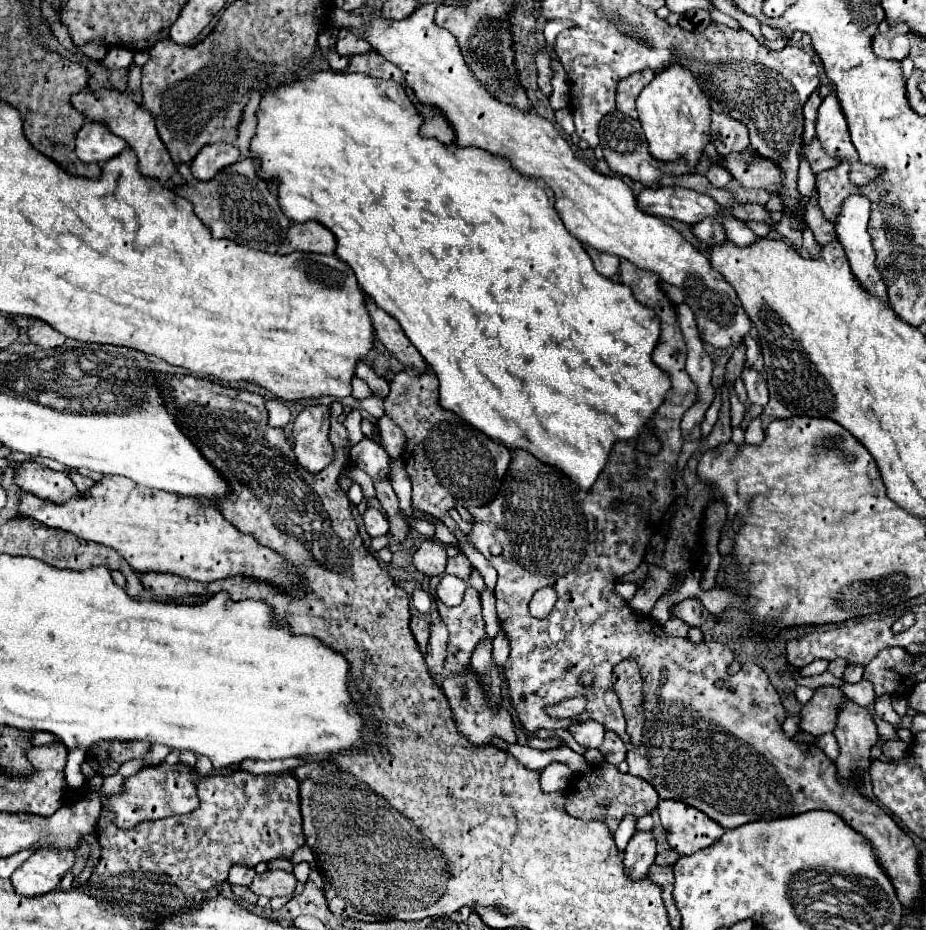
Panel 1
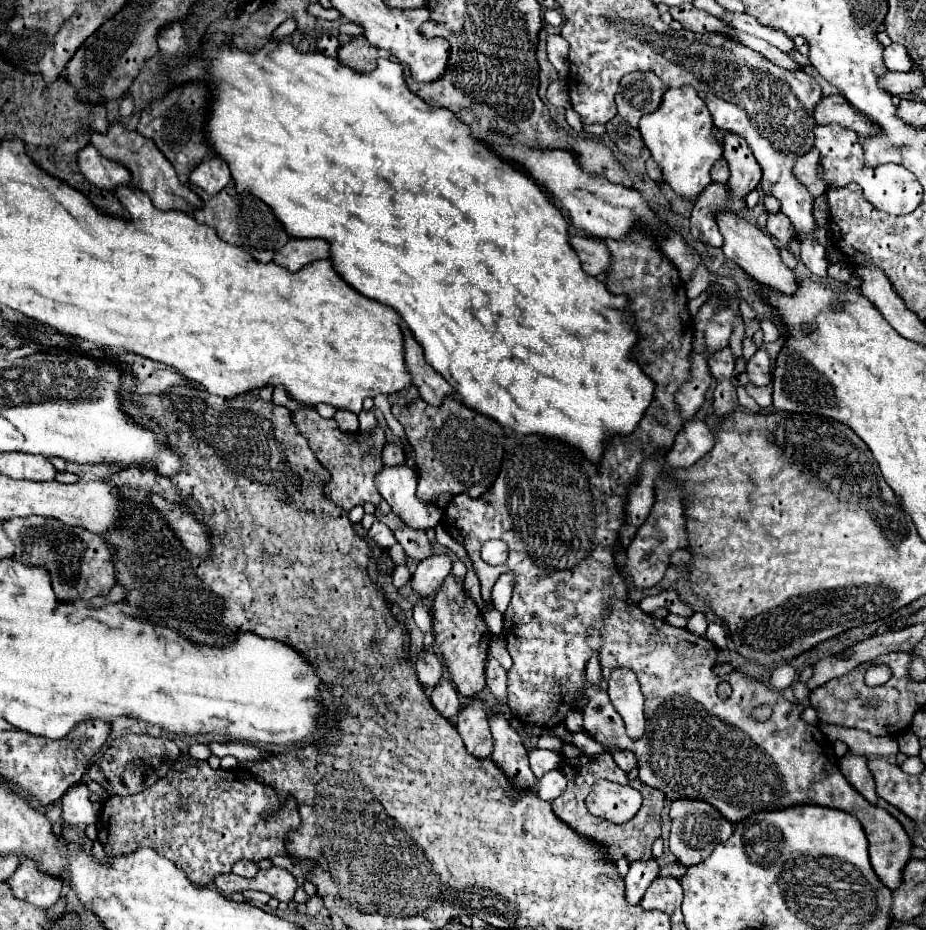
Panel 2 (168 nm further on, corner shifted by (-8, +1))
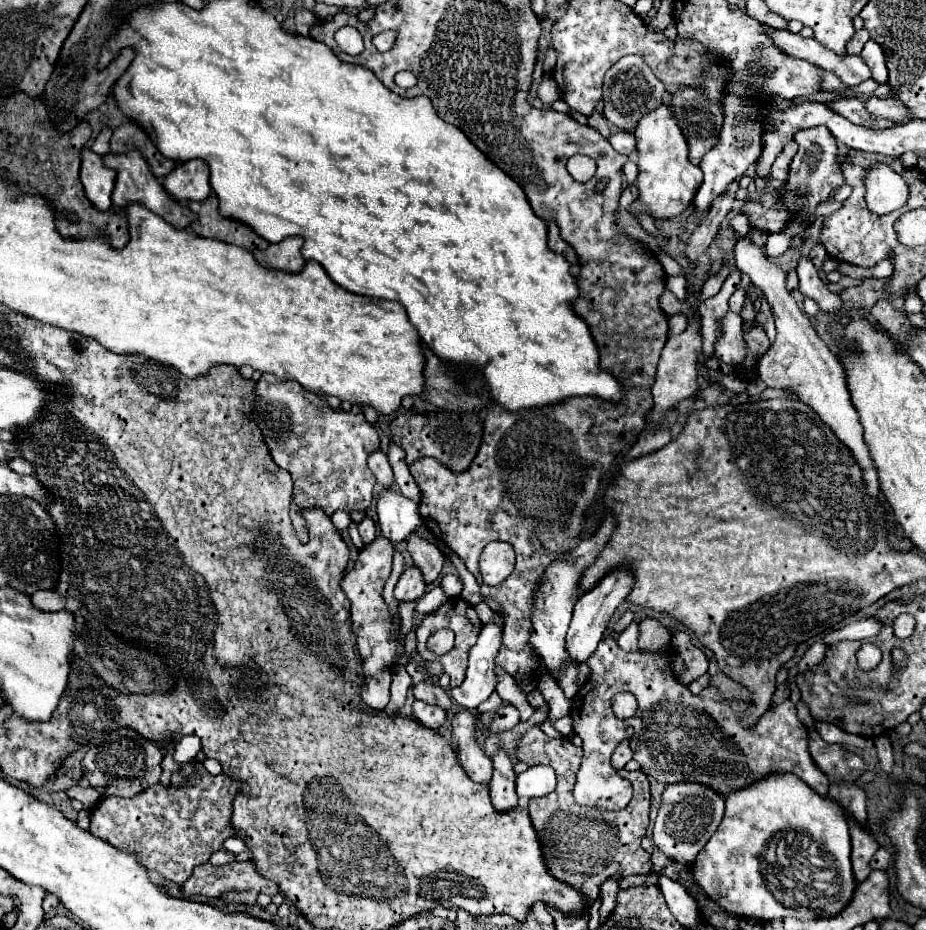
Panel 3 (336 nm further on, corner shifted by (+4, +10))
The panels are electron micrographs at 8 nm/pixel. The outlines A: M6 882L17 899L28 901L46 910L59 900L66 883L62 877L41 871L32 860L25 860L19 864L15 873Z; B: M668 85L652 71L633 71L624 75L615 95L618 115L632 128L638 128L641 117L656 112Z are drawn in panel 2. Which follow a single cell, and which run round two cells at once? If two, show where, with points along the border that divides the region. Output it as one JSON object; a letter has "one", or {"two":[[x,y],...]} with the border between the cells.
{"A":"one","B":"one"}

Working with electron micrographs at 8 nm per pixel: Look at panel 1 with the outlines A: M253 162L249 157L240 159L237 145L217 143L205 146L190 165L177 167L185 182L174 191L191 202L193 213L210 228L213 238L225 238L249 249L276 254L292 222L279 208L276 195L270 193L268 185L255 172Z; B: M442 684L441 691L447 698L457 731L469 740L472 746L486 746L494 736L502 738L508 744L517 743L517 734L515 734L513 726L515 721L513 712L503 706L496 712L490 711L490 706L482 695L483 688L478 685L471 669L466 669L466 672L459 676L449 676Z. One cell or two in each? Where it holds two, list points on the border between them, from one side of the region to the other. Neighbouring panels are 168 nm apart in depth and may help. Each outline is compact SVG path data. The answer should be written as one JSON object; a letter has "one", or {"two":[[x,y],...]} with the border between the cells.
{"A":{"two":[[240,160],[224,167],[210,179],[204,181],[198,180],[190,173],[190,165]]},"B":"one"}

